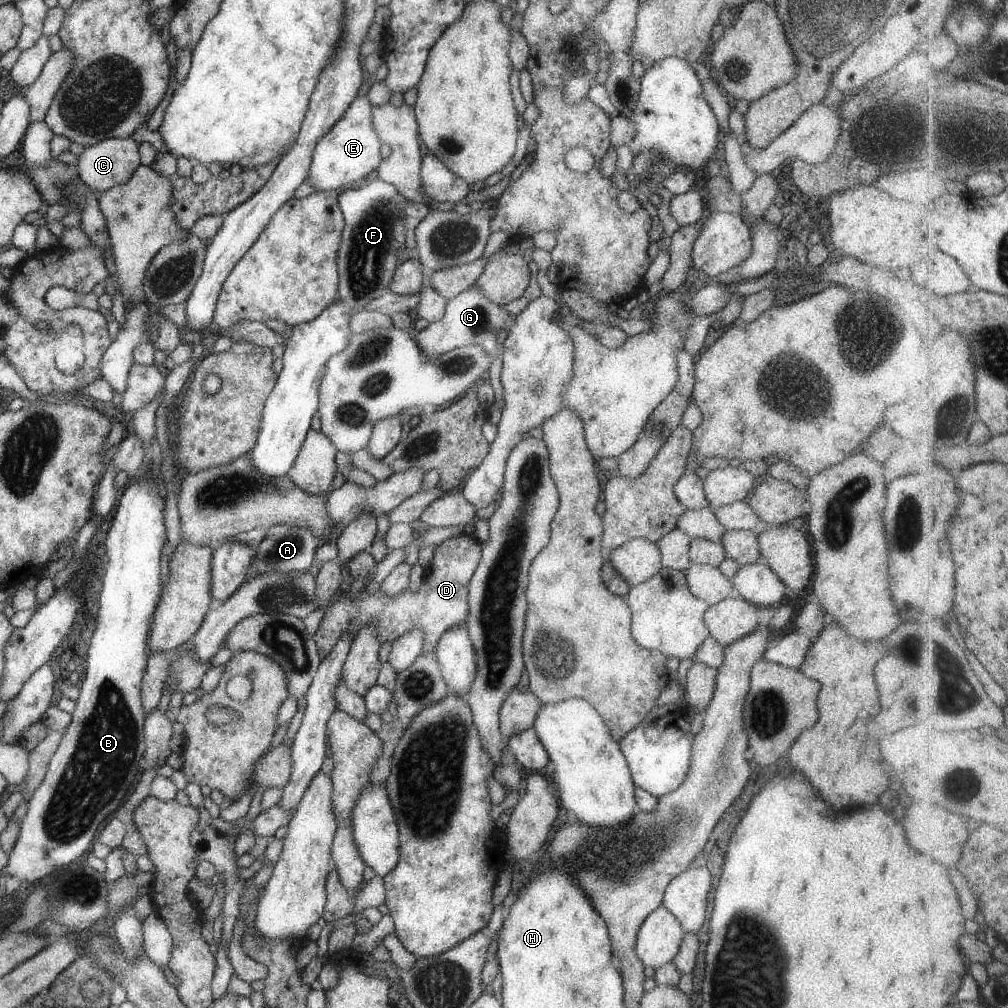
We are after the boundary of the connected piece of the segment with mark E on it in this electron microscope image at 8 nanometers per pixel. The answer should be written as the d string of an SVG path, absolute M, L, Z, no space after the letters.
M356 95L343 116L315 144L307 174L309 186L316 191L335 190L346 185L355 187L363 183L365 176L372 176L379 162L382 161L379 154L382 143L373 132L369 110L370 103L367 98Z

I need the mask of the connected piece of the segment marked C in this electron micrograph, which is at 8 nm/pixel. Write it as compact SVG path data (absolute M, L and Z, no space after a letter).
M131 138L125 139L104 139L99 142L91 143L90 146L83 148L83 151L77 156L75 162L75 172L77 178L95 193L103 193L107 188L123 184L125 180L131 178L131 174L135 172L141 164L139 162L138 146Z

